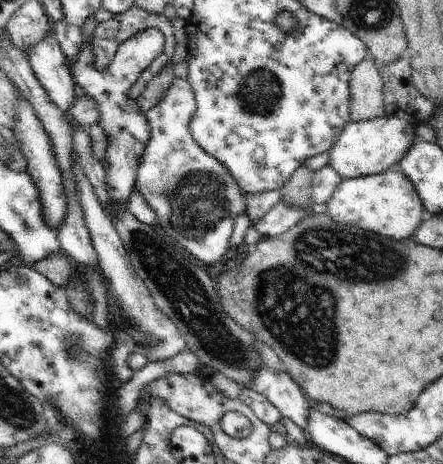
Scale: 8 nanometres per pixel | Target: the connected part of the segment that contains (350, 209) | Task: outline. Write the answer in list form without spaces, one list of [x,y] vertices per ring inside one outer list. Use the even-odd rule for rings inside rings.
[[[399,170],[345,179],[326,203],[326,213],[336,222],[353,225],[396,241],[404,241],[419,228],[426,212],[413,183]]]

